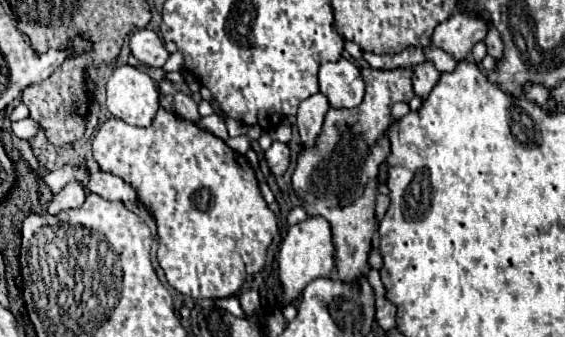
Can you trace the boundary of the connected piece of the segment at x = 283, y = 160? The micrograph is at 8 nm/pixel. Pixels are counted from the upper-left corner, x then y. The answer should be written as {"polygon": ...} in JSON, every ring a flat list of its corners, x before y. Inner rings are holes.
{"polygon":[[273,141,271,147,265,151,265,159,273,175,283,175,291,163,291,151,285,143]]}

